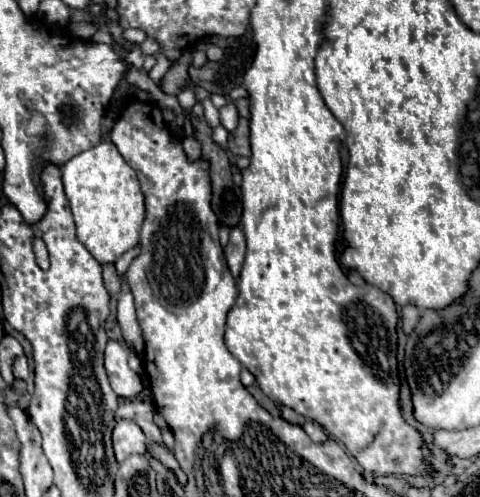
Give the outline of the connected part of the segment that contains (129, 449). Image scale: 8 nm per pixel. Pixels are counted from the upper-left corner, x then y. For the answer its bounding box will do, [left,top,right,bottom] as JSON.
[112,419,146,463]

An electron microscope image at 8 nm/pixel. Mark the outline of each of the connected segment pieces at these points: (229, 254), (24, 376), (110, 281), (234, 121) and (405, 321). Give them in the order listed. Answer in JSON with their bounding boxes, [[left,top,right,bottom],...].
[[224,227,246,277],[13,355,30,380],[104,265,122,297],[219,103,238,131],[402,305,420,335]]

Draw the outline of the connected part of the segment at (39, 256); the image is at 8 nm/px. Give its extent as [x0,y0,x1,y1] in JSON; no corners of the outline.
[34,237,50,267]

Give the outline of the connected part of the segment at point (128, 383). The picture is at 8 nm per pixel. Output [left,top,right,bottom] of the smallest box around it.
[106,341,142,399]

